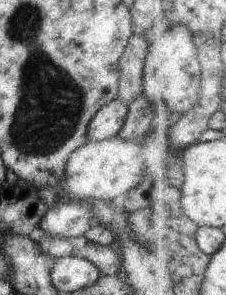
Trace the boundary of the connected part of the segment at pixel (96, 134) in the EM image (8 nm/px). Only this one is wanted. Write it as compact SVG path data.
M117 98L104 104L87 123L88 141L100 141L117 135L123 126L127 111L128 105Z

